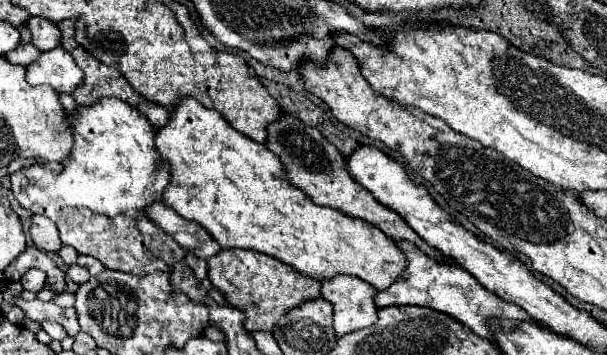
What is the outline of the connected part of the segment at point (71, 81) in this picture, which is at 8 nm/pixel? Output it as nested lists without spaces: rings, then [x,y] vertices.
[[[62,47],[42,51],[42,55],[26,67],[26,81],[30,85],[50,85],[58,93],[72,93],[82,81],[82,69],[72,61]]]

